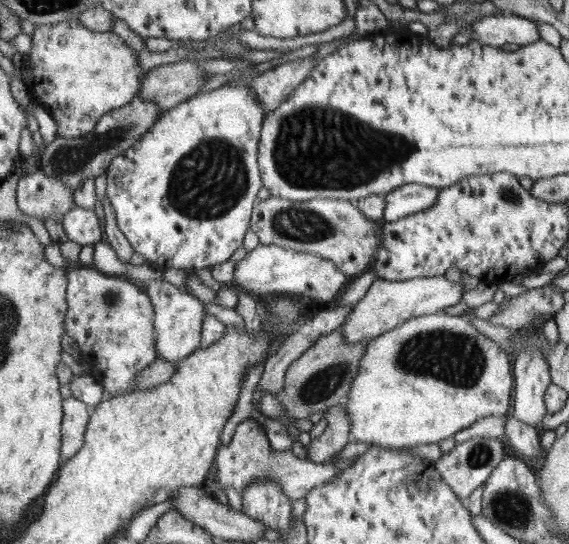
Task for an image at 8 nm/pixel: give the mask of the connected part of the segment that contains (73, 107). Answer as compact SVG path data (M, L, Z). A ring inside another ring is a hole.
M63 21L55 24L36 24L33 31L31 51L24 68L31 70L31 83L26 84L28 93L55 120L57 136L63 138L82 137L91 133L102 117L113 110L130 105L138 96L145 72L137 64L136 51L110 30L93 31L82 23Z

